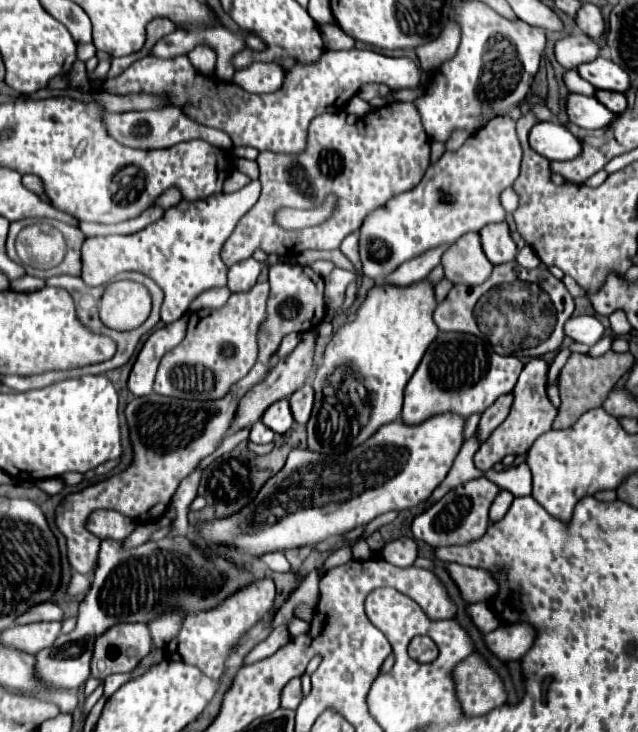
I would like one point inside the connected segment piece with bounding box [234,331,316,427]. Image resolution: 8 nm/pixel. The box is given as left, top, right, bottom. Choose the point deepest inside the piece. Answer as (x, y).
(288, 374)

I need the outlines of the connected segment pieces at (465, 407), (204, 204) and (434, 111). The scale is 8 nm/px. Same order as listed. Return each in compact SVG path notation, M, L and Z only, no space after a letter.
M440 333L404 391L402 421L406 425L420 425L440 413L456 413L468 419L474 413L484 413L500 395L506 395L516 385L522 371L522 361L516 357L502 357L494 353L486 339L468 333Z
M250 181L236 193L218 193L202 201L180 201L170 207L160 221L132 233L130 237L108 235L88 237L82 243L82 281L86 285L106 285L122 271L138 271L148 275L164 291L161 321L180 319L192 299L202 291L226 285L228 267L220 259L220 249L232 235L236 223L258 201L260 181Z
M456 1L452 7L452 19L462 31L460 47L452 59L444 61L434 71L432 83L424 89L424 95L414 101L426 135L440 143L446 143L456 129L464 129L472 135L472 131L482 129L492 117L516 107L528 95L544 53L544 29L532 27L524 21L508 21L482 1Z

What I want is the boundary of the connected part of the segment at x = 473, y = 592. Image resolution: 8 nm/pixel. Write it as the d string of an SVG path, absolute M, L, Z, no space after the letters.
M448 563L446 567L448 567L452 579L456 581L456 585L460 587L464 601L468 601L468 603L488 601L498 593L498 581L492 575L492 571L466 567L466 565L458 565L458 563Z

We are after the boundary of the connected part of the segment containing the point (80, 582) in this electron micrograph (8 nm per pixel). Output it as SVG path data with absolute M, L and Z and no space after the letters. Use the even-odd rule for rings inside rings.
M80 573L73 574L69 587L68 587L68 594L72 595L79 595L88 591L91 585L91 580L89 577L84 576Z

